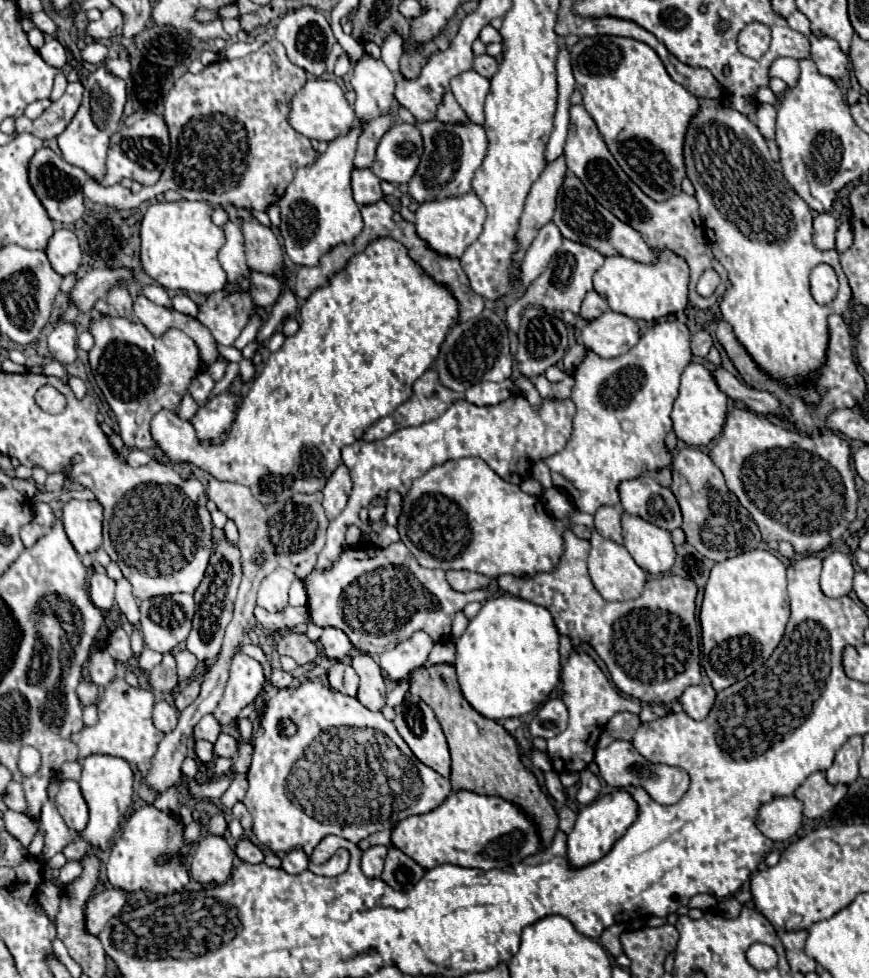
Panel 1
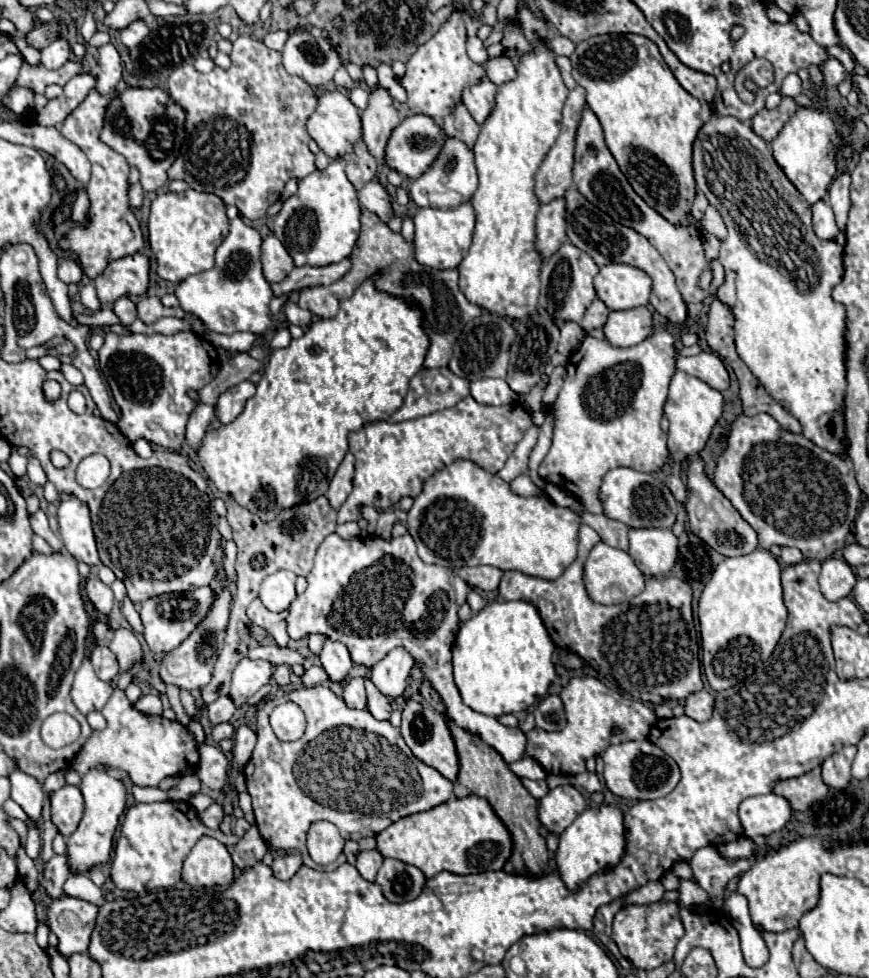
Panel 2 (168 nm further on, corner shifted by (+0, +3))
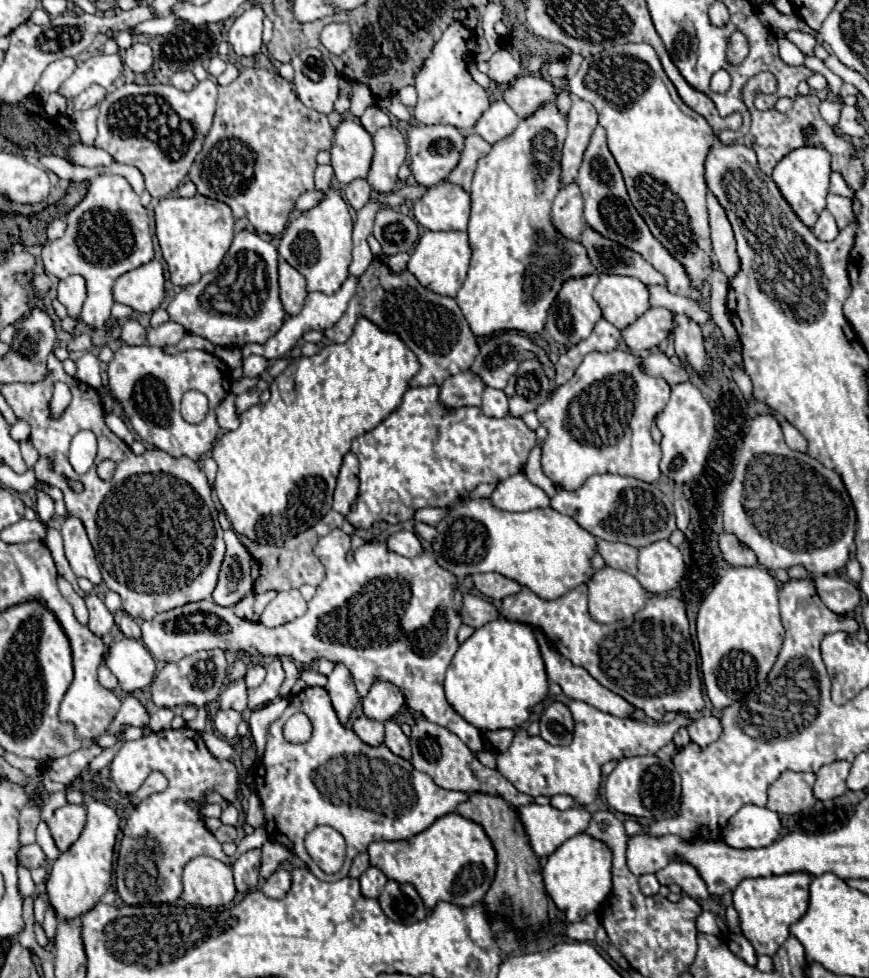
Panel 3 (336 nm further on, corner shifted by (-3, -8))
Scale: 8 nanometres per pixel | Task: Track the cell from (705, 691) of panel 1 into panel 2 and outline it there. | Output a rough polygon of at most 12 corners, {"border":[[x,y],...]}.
{"border":[[706,689],[684,699],[684,711],[694,721],[708,721],[714,695]]}

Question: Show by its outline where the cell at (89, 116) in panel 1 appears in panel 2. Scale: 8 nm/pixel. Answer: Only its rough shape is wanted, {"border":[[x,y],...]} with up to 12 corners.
{"border":[[92,89],[60,133],[92,163],[90,225],[60,241],[90,279],[144,245],[130,167],[100,141],[116,91]]}

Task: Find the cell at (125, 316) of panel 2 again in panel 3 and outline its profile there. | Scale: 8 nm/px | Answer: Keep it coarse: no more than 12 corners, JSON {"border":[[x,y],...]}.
{"border":[[135,320],[121,324],[121,340],[129,346],[147,344],[145,328]]}

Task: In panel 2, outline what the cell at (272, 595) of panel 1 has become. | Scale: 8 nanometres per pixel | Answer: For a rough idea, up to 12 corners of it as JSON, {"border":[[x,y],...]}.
{"border":[[276,571],[260,585],[268,611],[284,611],[294,599],[296,575]]}

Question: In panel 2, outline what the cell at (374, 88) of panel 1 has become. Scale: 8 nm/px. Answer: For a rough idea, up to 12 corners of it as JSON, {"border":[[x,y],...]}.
{"border":[[382,85],[370,89],[362,139],[382,161],[386,141],[400,123]]}

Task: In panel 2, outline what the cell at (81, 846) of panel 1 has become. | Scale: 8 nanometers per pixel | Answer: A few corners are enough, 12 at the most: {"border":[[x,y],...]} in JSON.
{"border":[[66,855],[46,863],[46,891],[62,895],[62,885],[70,873]]}

